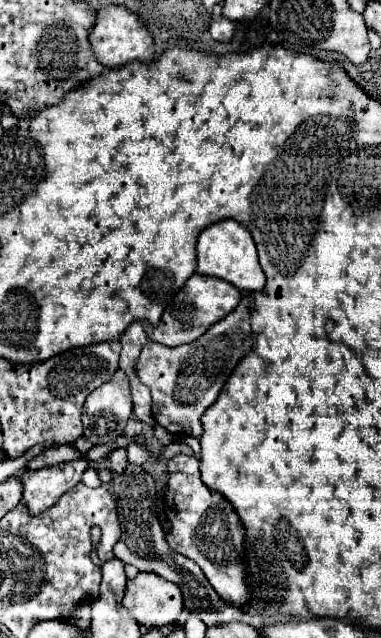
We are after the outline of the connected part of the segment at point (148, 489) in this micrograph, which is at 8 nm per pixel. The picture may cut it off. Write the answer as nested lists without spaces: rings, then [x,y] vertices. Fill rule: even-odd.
[[[132,467],[122,473],[122,485],[120,485],[120,497],[116,499],[116,509],[118,509],[118,519],[122,527],[122,539],[114,547],[116,559],[122,563],[130,563],[138,567],[140,571],[152,571],[172,583],[176,583],[182,593],[184,593],[184,607],[194,613],[202,611],[224,611],[228,605],[218,597],[218,593],[206,583],[206,577],[202,575],[200,567],[178,555],[174,549],[164,539],[162,527],[156,517],[156,487],[154,479],[150,473],[146,473],[142,467]]]

